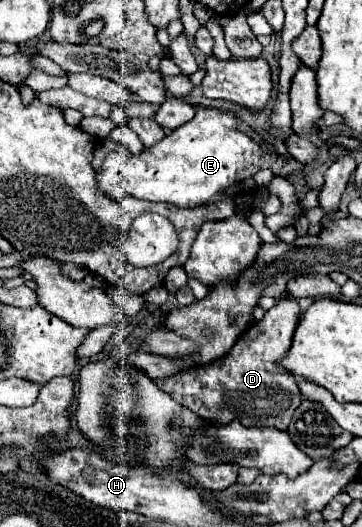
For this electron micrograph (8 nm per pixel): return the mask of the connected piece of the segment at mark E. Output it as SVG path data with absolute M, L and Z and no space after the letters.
M198 109L192 121L174 129L152 147L144 147L140 155L112 151L96 171L98 191L116 201L132 195L152 203L174 203L184 209L206 205L222 197L226 187L250 179L258 169L276 161L274 153L264 153L256 141L236 129L238 121L226 111Z

